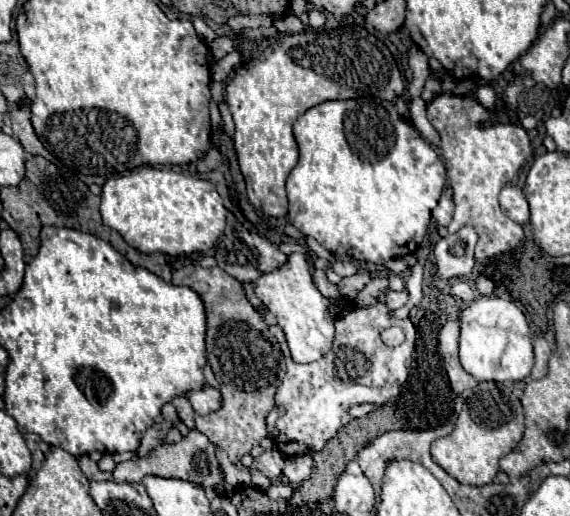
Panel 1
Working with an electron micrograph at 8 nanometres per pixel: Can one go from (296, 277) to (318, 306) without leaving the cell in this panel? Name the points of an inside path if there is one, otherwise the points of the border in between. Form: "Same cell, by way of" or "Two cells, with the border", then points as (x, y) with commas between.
Same cell, by way of (307, 290)

